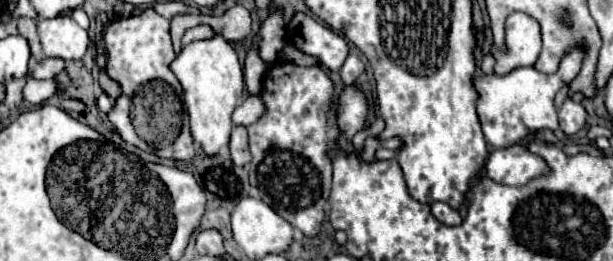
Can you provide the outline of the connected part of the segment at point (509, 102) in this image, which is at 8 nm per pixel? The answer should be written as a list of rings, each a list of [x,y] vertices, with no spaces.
[[[577,48],[561,60],[561,66],[553,76],[543,76],[539,80],[535,76],[525,76],[525,68],[515,68],[503,76],[485,74],[481,78],[475,78],[473,88],[477,92],[477,116],[481,120],[485,140],[493,148],[503,148],[517,144],[521,138],[525,138],[535,130],[543,128],[557,130],[559,122],[553,98],[563,84],[569,84],[579,74],[581,60],[583,60],[583,48]]]

